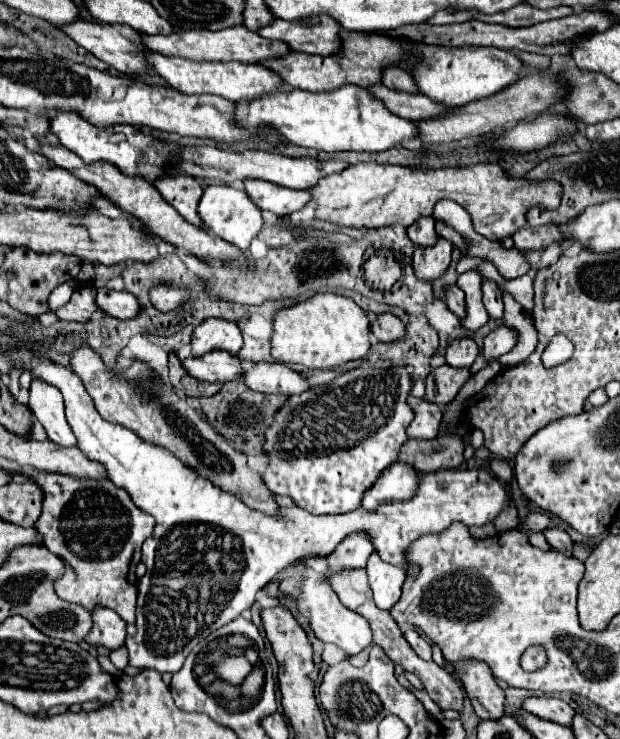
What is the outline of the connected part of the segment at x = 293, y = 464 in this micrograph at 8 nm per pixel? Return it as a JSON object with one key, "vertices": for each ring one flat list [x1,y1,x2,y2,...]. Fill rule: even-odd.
{"vertices":[[373,358,327,386,315,386,303,394,291,396,277,412,273,426,265,432,267,440,263,448,269,456,269,468,263,480,269,490,291,496,299,508,311,514,345,514,359,508,363,492,397,460,397,452,407,440,405,428,413,414,407,406,409,390,411,372,407,368]]}

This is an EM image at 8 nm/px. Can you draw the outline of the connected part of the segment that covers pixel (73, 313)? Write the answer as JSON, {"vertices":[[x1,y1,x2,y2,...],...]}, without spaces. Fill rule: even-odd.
{"vertices":[[83,284,83,286,75,288,71,300,63,308,57,310,57,316,61,320,87,322,99,310,99,306,95,304,95,292,97,292,97,288,93,284]]}

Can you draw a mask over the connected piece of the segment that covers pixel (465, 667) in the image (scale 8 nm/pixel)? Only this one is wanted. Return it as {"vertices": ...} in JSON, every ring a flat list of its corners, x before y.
{"vertices":[[445,660,443,668,463,682,463,688,481,720,497,720,499,716,503,716,505,694,495,682,491,668,477,660,461,660,459,664,451,664]]}

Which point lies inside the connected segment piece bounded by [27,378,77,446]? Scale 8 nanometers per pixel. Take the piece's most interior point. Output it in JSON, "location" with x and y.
{"location":[45,401]}

